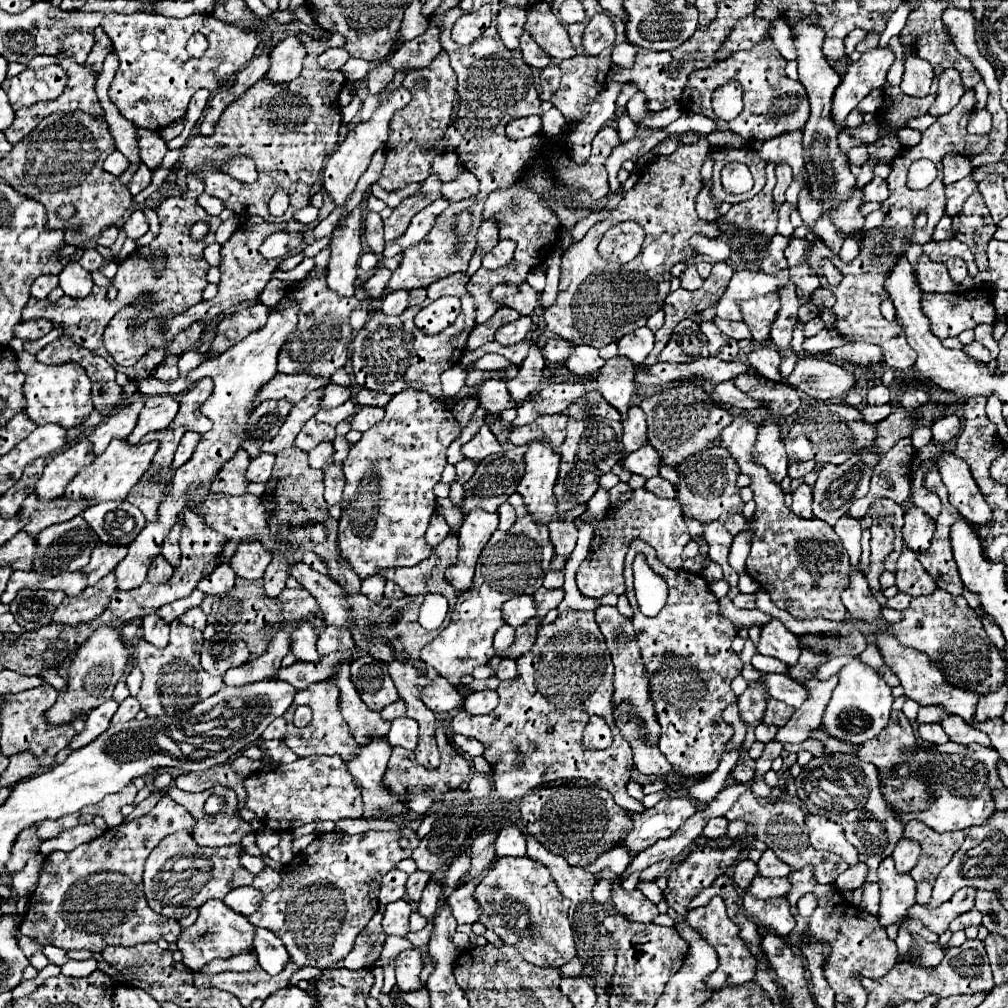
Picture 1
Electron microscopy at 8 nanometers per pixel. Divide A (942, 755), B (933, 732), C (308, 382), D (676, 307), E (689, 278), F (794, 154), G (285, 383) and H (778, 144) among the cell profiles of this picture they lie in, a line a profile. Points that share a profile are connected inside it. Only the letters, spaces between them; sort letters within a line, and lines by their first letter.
A
B
C G
D
E
F H

